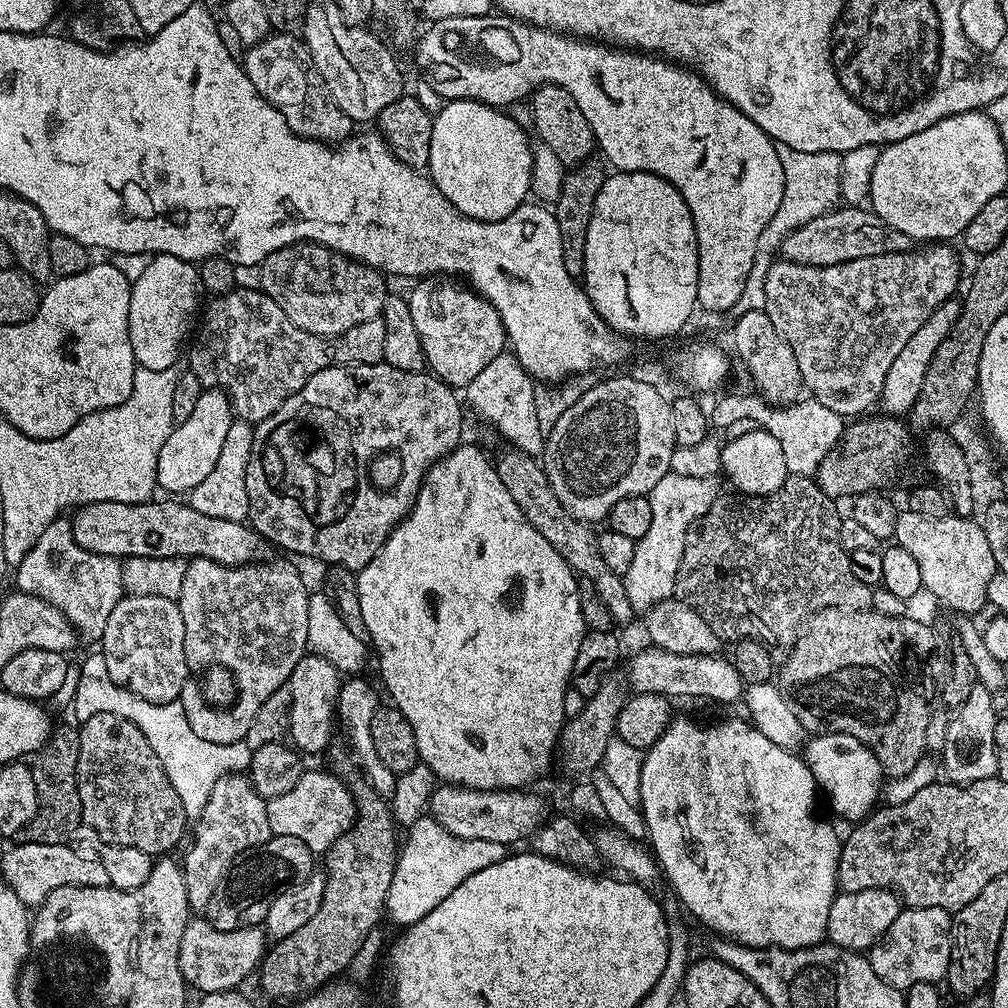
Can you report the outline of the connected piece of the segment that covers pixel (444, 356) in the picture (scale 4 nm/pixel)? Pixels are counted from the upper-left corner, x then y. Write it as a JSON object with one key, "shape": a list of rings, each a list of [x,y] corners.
{"shape":[[[420,278],[413,284],[416,285],[413,286],[412,293],[407,293],[406,299],[410,306],[410,318],[414,320],[414,330],[420,339],[425,365],[433,376],[437,376],[444,384],[449,384],[453,390],[467,389],[468,384],[478,378],[478,373],[505,351],[504,323],[498,310],[479,292],[456,278]]]}

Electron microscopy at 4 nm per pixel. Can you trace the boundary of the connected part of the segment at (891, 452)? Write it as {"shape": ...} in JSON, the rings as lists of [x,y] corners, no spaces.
{"shape":[[[887,414],[872,415],[853,419],[845,427],[837,444],[822,458],[821,465],[814,475],[822,494],[833,498],[855,497],[876,486],[883,476],[892,476],[911,462],[914,439],[912,429],[903,419]]]}

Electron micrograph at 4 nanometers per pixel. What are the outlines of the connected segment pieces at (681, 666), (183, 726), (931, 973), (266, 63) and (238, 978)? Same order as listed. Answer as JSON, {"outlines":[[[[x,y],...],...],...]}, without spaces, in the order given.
{"outlines":[[[[655,646],[638,653],[628,664],[626,682],[635,693],[658,693],[669,699],[706,698],[728,704],[738,702],[744,693],[743,682],[731,659],[720,654],[682,655]]],[[[96,650],[93,656],[79,661],[78,667],[78,690],[74,690],[70,712],[80,722],[94,718],[94,714],[118,714],[118,718],[134,722],[138,730],[146,734],[150,750],[158,754],[158,762],[162,762],[162,770],[166,770],[166,778],[170,778],[170,786],[174,786],[178,799],[182,801],[182,810],[190,818],[198,818],[202,814],[206,802],[210,802],[214,786],[223,776],[243,773],[252,761],[253,749],[244,740],[233,744],[219,744],[206,742],[206,738],[198,738],[179,700],[171,700],[165,704],[146,702],[146,698],[138,698],[138,694],[118,686],[110,679],[110,670],[106,670],[103,651]]],[[[905,907],[886,934],[870,949],[874,974],[890,986],[905,990],[915,983],[930,983],[947,977],[952,953],[952,916],[944,909]]],[[[287,32],[269,34],[251,45],[242,57],[242,67],[252,85],[286,118],[286,126],[307,140],[343,142],[353,135],[354,121],[328,92],[322,74],[314,66],[308,46],[299,35]]],[[[207,918],[189,919],[186,930],[182,930],[182,942],[178,946],[178,966],[182,970],[182,978],[189,989],[197,988],[197,993],[230,992],[241,987],[240,983],[248,975],[259,969],[266,951],[266,933],[263,927],[253,926],[238,930],[218,930]]]]}

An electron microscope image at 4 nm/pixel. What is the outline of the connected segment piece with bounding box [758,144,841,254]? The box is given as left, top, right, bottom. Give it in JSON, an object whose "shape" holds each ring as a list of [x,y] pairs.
{"shape":[[[776,144],[776,149],[784,171],[782,206],[778,206],[778,214],[770,218],[766,230],[762,230],[762,238],[758,238],[760,254],[775,253],[785,236],[798,230],[798,226],[806,226],[806,222],[814,222],[814,218],[833,211],[840,200],[841,153],[790,150],[785,144]]]}

